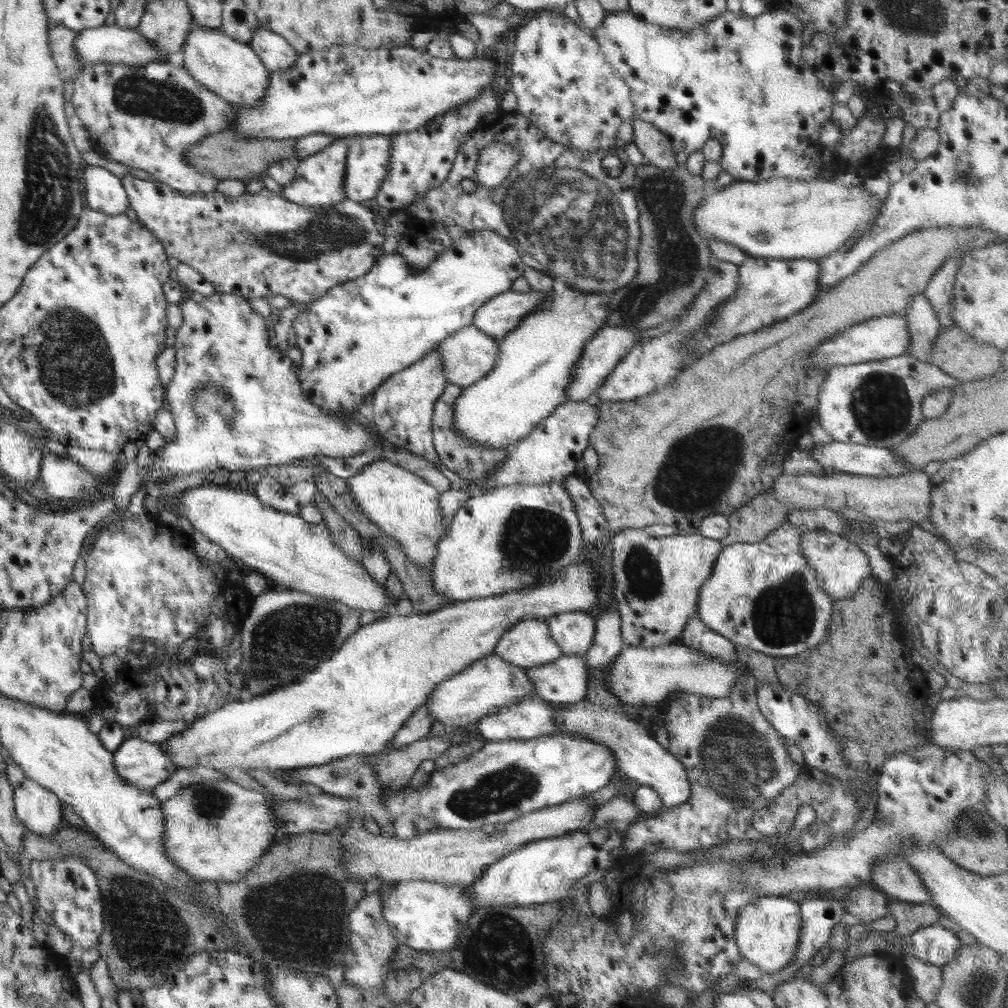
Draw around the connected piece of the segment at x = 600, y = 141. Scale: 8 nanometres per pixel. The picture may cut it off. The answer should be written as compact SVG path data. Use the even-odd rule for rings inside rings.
M542 11L540 16L518 27L515 51L512 54L510 91L517 96L517 109L546 137L572 149L596 151L608 147L624 148L634 140L634 119L637 119L628 84L606 62L594 32L582 24L570 22L564 14Z

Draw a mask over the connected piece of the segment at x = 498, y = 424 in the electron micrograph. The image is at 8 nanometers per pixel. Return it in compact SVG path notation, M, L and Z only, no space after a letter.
M564 286L551 289L548 291L548 296L549 300L543 304L538 311L530 314L526 319L523 319L514 331L511 331L504 339L500 340L498 361L496 362L495 368L485 378L478 380L478 382L474 384L470 384L470 386L464 387L462 394L456 398L456 402L454 402L454 430L456 430L456 434L465 436L465 438L469 438L469 440L474 440L482 446L508 448L510 445L516 445L520 440L526 438L538 422L550 416L550 413L554 412L554 409L556 409L558 405L566 402L566 391L568 391L568 385L570 385L574 366L578 361L578 357L582 355L584 344L594 335L594 332L605 327L602 320L604 320L604 316L606 316L606 310L604 310L602 306L605 306L605 300L608 300L608 294L587 292L581 289L571 288L570 286Z

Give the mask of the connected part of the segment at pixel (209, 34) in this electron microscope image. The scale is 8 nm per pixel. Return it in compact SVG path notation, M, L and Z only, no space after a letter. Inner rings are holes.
M194 24L181 51L182 67L219 98L238 107L256 107L263 102L270 71L248 43L226 36L221 29L210 30Z

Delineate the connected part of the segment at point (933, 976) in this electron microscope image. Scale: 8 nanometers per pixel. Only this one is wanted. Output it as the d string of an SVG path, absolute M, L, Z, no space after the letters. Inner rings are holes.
M904 957L904 966L914 979L914 990L925 1004L932 1002L942 988L942 971L938 965Z

